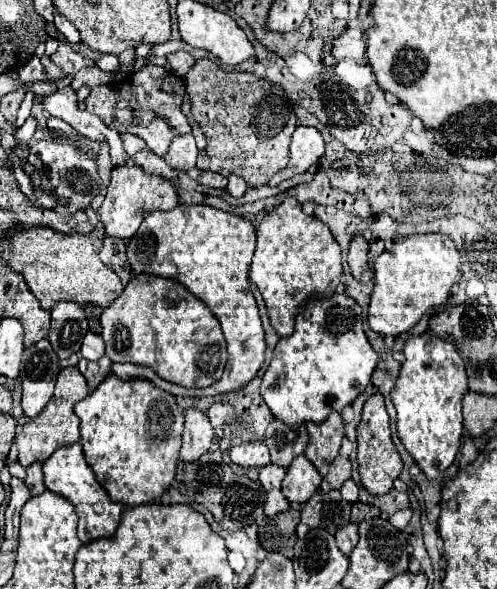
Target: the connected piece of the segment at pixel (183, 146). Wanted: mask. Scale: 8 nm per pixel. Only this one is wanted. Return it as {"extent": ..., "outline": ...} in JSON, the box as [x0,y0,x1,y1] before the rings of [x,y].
{"extent":[165,135,197,171],"outline":[[[179,135],[177,139],[173,139],[169,153],[165,155],[165,161],[177,169],[177,171],[189,171],[191,167],[195,167],[197,161],[197,145],[195,145],[195,137],[189,135]]]}

